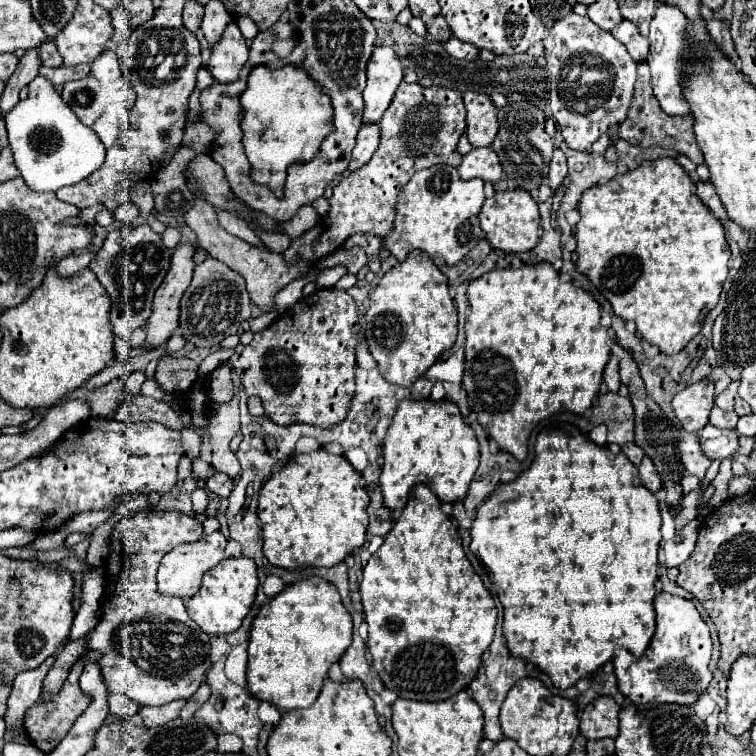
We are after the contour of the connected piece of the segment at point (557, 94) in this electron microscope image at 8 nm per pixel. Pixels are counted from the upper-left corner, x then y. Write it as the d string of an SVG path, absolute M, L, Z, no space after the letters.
M573 11L555 21L543 39L543 47L551 73L551 115L557 119L557 127L569 149L589 151L609 126L617 126L627 119L637 79L637 63L631 61L625 45L611 33L597 27L589 17L581 17Z

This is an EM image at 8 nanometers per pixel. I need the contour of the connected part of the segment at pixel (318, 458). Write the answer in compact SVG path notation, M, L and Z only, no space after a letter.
M317 449L307 455L295 455L293 461L271 475L259 495L257 515L263 521L263 553L271 565L283 567L287 571L303 565L333 567L367 541L367 505L369 495L359 485L359 473L343 455L333 455L325 449Z

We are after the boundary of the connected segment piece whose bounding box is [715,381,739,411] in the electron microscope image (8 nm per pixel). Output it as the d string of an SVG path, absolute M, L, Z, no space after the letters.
M731 381L731 385L723 393L717 395L717 399L715 399L717 407L721 407L723 411L731 411L733 409L733 399L737 395L737 387L739 387L739 381Z

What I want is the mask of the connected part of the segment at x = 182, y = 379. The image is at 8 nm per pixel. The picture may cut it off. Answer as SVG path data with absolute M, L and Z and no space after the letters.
M173 355L161 357L155 371L157 385L167 393L189 391L189 387L195 383L197 377L199 377L197 363L191 361L189 357L173 357Z

